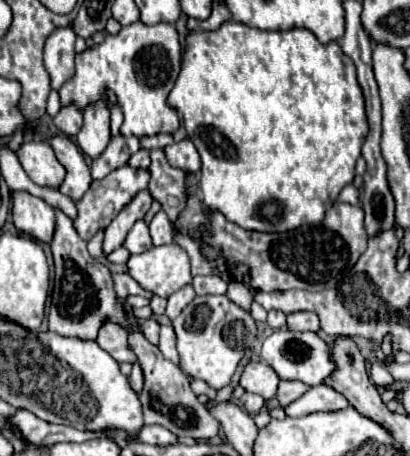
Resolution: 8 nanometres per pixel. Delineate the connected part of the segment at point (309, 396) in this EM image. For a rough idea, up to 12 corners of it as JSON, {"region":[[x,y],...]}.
{"region":[[327,385],[311,387],[287,405],[287,417],[349,407],[341,393]]}

